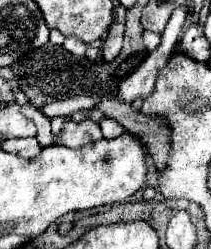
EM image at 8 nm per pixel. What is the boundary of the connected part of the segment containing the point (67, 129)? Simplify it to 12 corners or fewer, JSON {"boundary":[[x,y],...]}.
{"boundary":[[91,119],[67,121],[59,139],[65,147],[83,147],[103,139]]}

